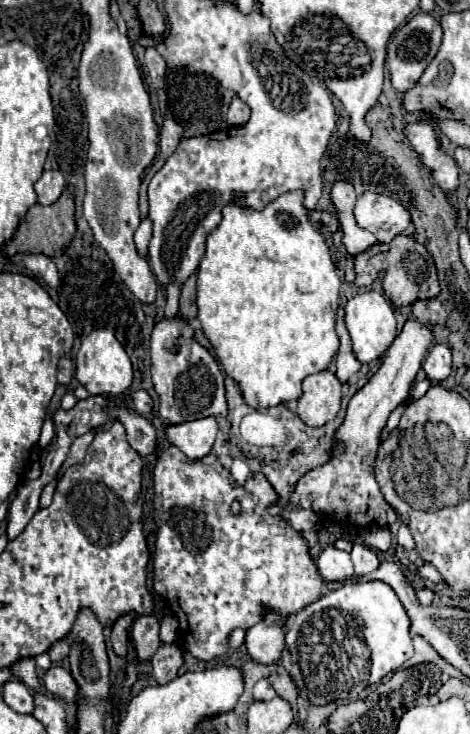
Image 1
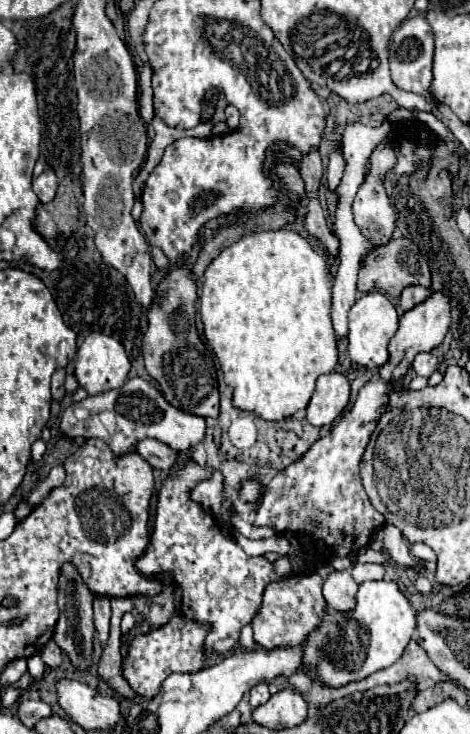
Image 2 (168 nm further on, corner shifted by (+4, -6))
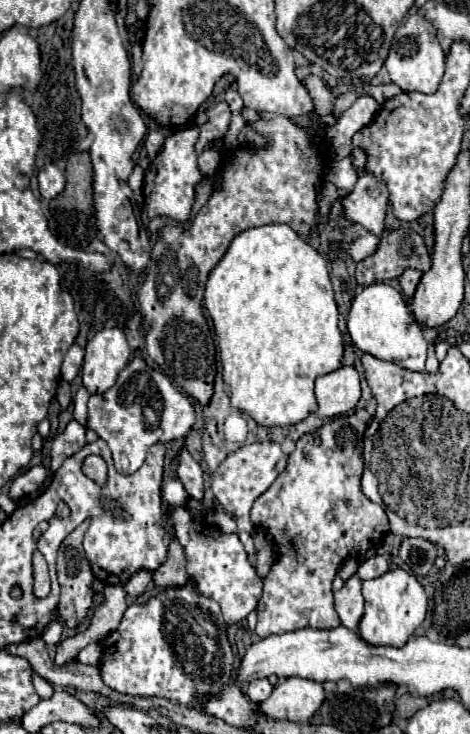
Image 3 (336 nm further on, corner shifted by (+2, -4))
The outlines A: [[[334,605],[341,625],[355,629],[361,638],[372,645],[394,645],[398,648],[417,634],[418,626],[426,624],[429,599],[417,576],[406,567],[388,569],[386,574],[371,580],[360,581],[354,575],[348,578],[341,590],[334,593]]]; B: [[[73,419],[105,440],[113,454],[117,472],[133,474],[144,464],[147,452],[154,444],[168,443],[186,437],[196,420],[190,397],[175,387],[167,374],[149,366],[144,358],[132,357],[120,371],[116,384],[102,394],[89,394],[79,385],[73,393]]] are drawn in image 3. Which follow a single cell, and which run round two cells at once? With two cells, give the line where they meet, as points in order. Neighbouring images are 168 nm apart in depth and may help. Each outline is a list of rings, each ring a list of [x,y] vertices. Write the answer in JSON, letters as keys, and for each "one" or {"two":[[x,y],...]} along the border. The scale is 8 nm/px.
{"A":{"two":[[362,581],[360,591],[364,601],[364,611],[356,630]]},"B":{"two":[[91,395],[86,404],[86,425]]}}

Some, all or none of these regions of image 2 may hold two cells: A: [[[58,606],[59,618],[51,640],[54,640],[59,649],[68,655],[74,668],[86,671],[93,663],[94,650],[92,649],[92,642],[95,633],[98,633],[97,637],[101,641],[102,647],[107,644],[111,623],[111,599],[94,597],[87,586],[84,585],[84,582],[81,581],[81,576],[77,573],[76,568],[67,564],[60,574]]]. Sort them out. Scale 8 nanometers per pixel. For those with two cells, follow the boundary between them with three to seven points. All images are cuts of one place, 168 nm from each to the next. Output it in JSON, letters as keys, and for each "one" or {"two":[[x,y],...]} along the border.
{"A":{"two":[[95,597],[92,601],[92,614],[97,631]]}}

